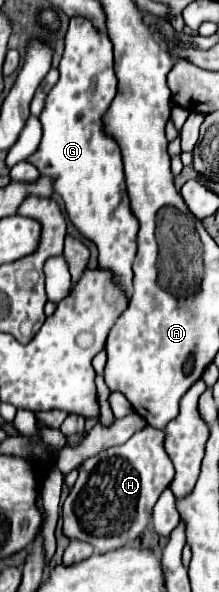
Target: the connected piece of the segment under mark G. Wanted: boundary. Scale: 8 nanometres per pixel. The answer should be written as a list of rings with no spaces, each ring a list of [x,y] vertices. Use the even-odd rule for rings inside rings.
[[[72,16],[58,68],[60,80],[50,90],[40,116],[44,136],[28,162],[32,162],[40,174],[54,178],[54,190],[62,196],[70,222],[84,238],[98,246],[100,266],[112,270],[122,288],[130,292],[138,222],[130,212],[120,148],[112,136],[104,134],[104,114],[116,96],[112,64],[110,38],[100,34],[90,20]]]

